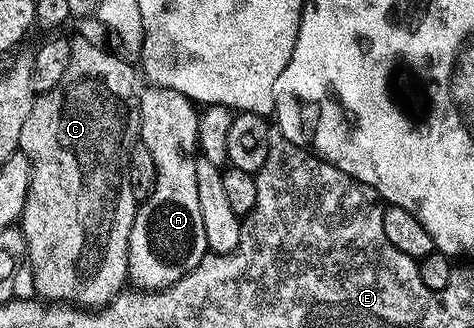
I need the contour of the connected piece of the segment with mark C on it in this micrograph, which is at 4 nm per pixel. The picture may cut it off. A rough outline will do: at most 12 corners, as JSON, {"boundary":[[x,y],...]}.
{"boundary":[[78,35],[19,140],[47,303],[128,284],[137,69]]}

